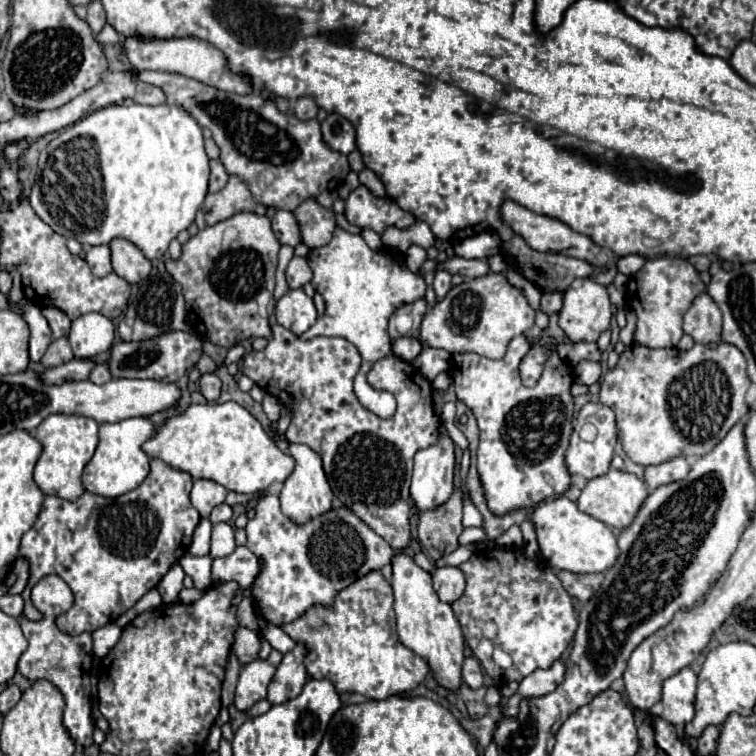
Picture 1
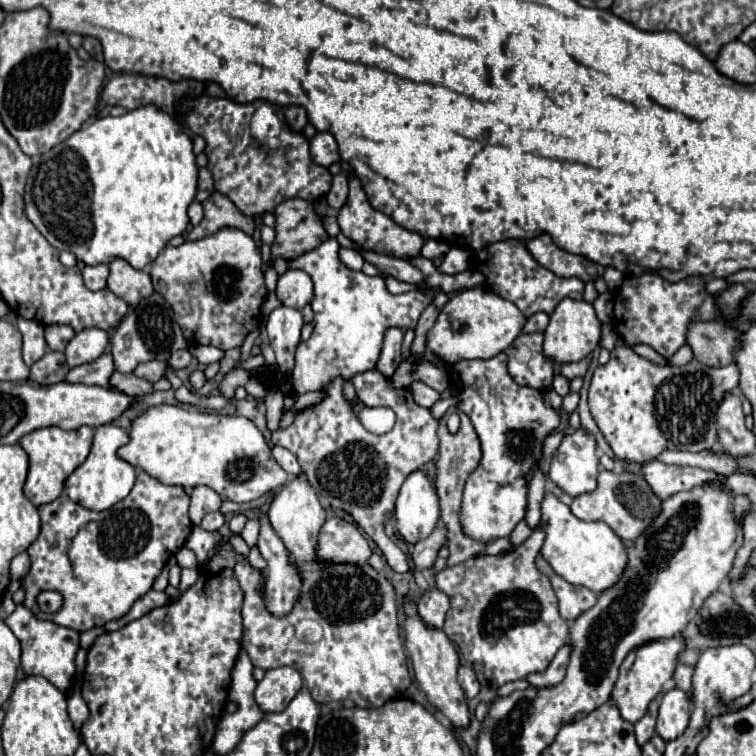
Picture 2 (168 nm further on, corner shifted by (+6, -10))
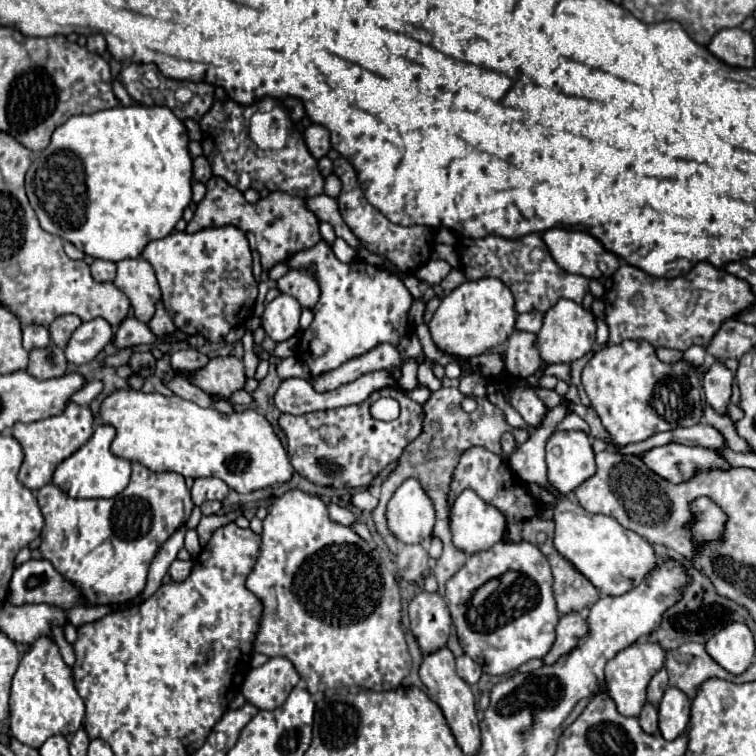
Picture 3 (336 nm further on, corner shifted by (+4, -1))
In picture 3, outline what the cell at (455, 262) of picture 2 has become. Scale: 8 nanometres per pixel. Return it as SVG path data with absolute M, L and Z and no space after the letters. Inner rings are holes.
M430 260L426 262L422 268L418 268L414 272L414 276L420 280L420 282L428 282L428 284L440 284L440 280L444 276L448 276L450 272L450 264L444 262L444 260Z

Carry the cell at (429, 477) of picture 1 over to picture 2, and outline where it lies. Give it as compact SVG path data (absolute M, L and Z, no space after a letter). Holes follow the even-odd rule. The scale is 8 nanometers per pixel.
M414 471L406 477L396 501L394 517L398 535L410 545L426 539L434 531L440 509L432 481L422 471Z

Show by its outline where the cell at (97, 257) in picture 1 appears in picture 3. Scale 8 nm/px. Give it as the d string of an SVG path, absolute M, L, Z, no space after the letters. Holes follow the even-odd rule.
M94 260L90 270L92 270L92 278L96 282L110 282L116 276L116 264L108 262L108 260Z

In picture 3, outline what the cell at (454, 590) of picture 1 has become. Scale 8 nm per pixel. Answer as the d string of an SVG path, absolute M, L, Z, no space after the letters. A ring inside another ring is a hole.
M430 592L416 594L408 606L408 616L422 652L434 652L446 646L452 620L442 596Z

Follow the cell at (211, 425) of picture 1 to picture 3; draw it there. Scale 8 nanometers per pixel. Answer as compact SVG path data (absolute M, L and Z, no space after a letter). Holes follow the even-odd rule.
M120 390L104 400L100 416L104 424L112 424L118 432L110 446L112 454L126 458L130 462L140 462L142 466L154 472L176 472L186 478L216 476L222 478L232 490L240 494L268 488L278 482L288 482L294 472L288 454L278 436L274 434L270 422L256 410L222 414L214 408L200 408L198 404L182 400L180 396L146 394L140 390Z

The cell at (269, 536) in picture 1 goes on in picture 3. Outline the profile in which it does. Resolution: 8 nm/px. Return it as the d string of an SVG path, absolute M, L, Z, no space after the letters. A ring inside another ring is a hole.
M330 504L330 518L348 528L352 528L358 522L358 516L348 506L342 504Z

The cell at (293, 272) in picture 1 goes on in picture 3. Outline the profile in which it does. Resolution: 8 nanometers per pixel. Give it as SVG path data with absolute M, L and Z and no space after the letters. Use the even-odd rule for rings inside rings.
M308 266L302 270L294 270L294 268L288 270L288 274L284 274L278 280L278 290L282 294L294 296L302 304L302 308L312 308L320 296L314 266Z

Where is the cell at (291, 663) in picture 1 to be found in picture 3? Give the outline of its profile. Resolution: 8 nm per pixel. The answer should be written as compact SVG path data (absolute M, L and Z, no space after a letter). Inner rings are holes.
M270 658L264 666L250 670L242 684L242 694L246 702L260 710L276 710L298 682L298 672L288 658Z

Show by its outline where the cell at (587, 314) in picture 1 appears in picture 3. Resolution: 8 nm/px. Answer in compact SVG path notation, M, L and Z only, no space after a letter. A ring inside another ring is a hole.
M562 298L544 314L544 324L538 332L536 344L546 364L558 364L558 362L570 364L592 350L594 338L596 338L596 318L592 310L586 310L582 304Z

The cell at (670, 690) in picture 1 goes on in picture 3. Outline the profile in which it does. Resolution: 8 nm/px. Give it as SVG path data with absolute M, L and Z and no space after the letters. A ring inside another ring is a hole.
M670 686L664 692L658 712L660 712L660 734L666 740L674 740L686 730L690 720L690 706L692 702L686 694L682 694L682 690L674 690L674 686Z

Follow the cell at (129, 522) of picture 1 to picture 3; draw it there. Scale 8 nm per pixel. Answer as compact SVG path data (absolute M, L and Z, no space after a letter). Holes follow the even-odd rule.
M134 462L130 484L108 500L70 498L54 484L36 492L44 514L40 554L74 584L88 606L116 606L134 600L146 586L152 558L192 514L190 490L176 472L152 472Z

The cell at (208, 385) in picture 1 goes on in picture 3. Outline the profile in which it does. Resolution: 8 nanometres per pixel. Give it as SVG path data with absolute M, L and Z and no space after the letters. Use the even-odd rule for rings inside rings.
M186 348L186 350L178 350L170 356L170 364L176 372L184 372L184 374L194 374L198 370L202 370L208 364L208 356L200 354L194 348Z

